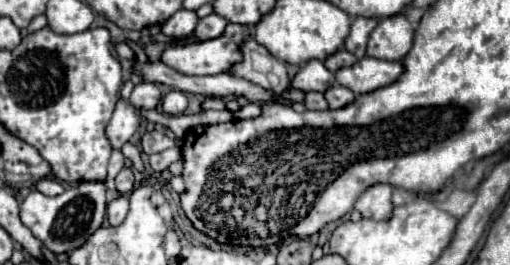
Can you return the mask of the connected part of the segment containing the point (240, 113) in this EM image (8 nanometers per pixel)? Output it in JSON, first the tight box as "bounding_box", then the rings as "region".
{"bounding_box":[233,102,261,120],"region":[[[249,102],[245,106],[241,106],[237,112],[233,112],[233,118],[237,120],[245,120],[245,118],[255,118],[261,114],[261,106],[257,102]]]}

